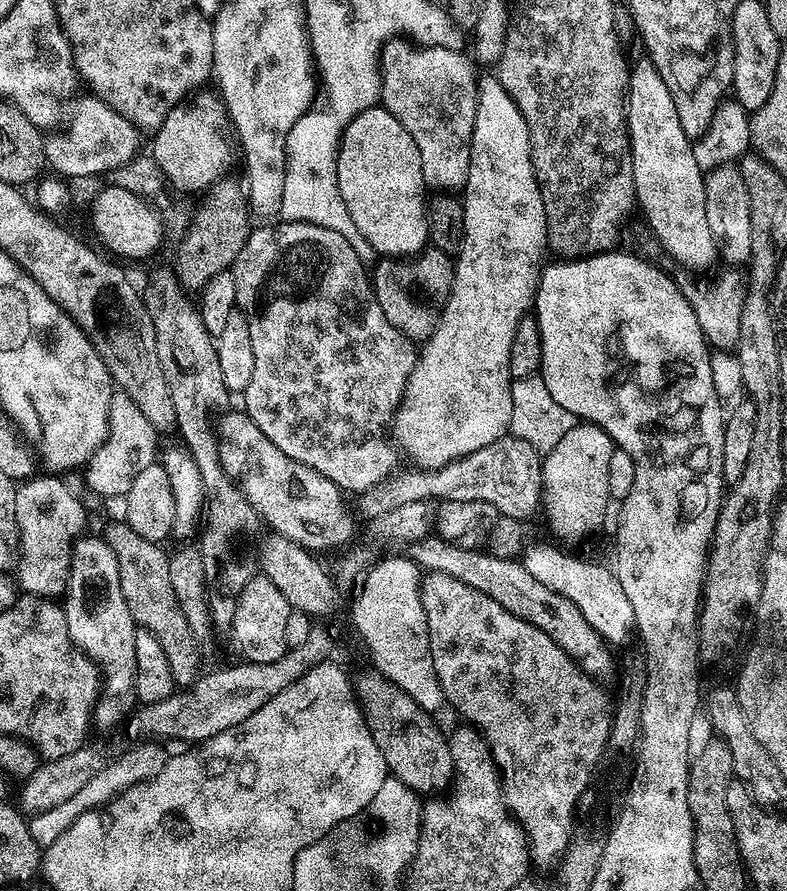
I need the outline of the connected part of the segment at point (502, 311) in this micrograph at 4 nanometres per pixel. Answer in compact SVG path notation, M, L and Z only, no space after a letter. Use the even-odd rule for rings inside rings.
M488 74L488 76L481 75L476 85L476 113L474 114L474 130L472 131L472 145L470 145L470 170L468 171L468 177L464 183L462 189L462 199L464 201L464 237L460 243L460 251L454 260L454 267L456 273L452 279L452 292L448 295L448 300L444 304L444 310L440 314L440 322L437 324L434 334L423 341L422 347L419 349L416 357L416 365L410 378L408 379L408 385L404 391L404 399L401 401L399 408L395 414L394 422L394 436L395 439L404 446L405 450L417 460L421 469L427 470L429 468L441 468L446 466L450 462L454 462L458 458L462 458L466 454L474 454L474 450L482 450L482 446L490 446L490 442L494 442L498 438L502 438L511 429L512 426L512 375L510 374L510 342L514 342L514 330L518 330L518 322L522 322L522 318L529 315L533 311L534 301L536 299L536 287L540 281L541 271L546 263L546 257L544 252L549 251L548 247L548 227L546 226L546 210L542 206L542 194L538 190L538 182L536 181L536 175L534 174L534 166L532 165L532 155L530 154L530 134L528 133L528 127L526 126L526 118L522 118L522 114L518 110L518 106L514 102L514 98L510 98L510 94L506 92L502 86L502 82L495 74Z

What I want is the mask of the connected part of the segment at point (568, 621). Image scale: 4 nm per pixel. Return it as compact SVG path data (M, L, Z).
M439 534L411 541L407 548L407 558L414 561L417 568L425 573L437 572L446 574L450 578L458 578L458 582L466 582L466 586L494 598L498 606L510 610L515 616L550 634L568 654L576 659L585 672L601 674L600 672L607 670L612 656L608 653L610 648L603 637L591 628L573 602L542 586L541 582L523 568L519 559L507 560L501 556L493 556L488 550L465 548L463 543L444 540Z

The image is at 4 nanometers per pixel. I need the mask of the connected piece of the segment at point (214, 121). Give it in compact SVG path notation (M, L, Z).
M208 90L197 91L189 96L183 104L177 104L174 110L170 110L170 114L166 114L166 118L160 123L160 127L155 129L153 135L156 137L152 140L150 155L156 161L156 165L164 171L164 176L167 177L169 183L181 193L200 192L203 188L218 183L223 178L228 163L232 160L234 144L233 141L232 144L228 141L228 136L224 133L226 130L228 132L230 128L228 110L215 91L206 91Z

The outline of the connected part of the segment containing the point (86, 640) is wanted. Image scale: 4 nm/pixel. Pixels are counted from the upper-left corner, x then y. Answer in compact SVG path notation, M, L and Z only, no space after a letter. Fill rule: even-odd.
M81 535L72 545L68 586L64 589L62 607L70 638L77 648L95 661L102 675L102 693L94 713L95 727L112 728L134 708L134 638L138 629L130 614L130 606L126 606L126 598L122 598L122 582L118 582L118 558L114 550L107 539L100 537L99 540L88 535Z

